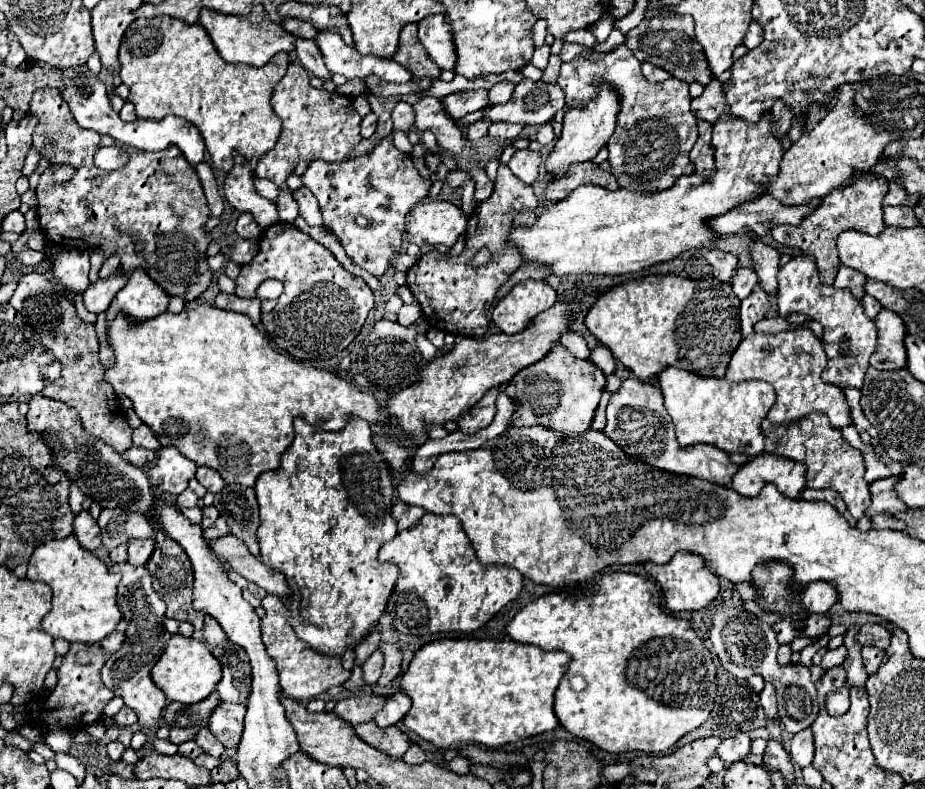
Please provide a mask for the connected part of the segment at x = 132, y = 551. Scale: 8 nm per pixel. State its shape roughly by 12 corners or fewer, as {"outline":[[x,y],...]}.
{"outline":[[153,538],[131,540],[129,564],[145,566],[153,554]]}

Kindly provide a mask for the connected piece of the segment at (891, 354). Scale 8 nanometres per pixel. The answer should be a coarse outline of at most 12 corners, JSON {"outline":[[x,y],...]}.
{"outline":[[881,310],[879,338],[869,364],[905,368],[905,324]]}

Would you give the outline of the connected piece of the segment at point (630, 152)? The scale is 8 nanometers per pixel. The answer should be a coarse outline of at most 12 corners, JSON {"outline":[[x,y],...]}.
{"outline":[[633,52],[577,56],[567,107],[605,80],[621,94],[609,162],[621,188],[665,190],[691,172],[689,84],[647,82]]}

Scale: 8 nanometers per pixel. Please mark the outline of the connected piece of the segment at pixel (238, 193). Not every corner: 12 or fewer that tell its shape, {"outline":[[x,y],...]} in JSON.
{"outline":[[239,154],[225,198],[261,230],[279,222],[275,202],[257,194],[251,166]]}

